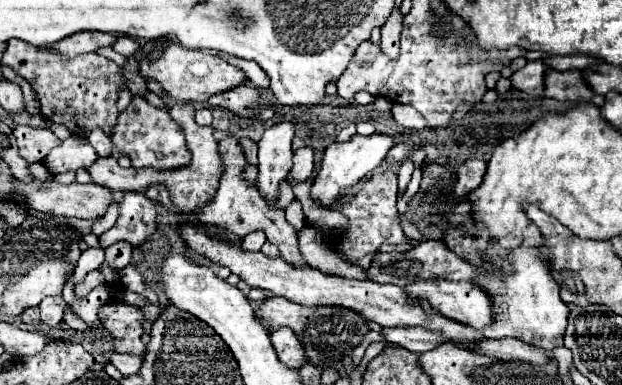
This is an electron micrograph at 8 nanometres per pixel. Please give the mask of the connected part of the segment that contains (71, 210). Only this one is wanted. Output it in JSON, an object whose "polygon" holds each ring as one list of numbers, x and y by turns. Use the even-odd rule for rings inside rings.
{"polygon":[[52,177,46,181,20,181,16,197,20,197,34,211,56,215,56,217,80,217,80,219,100,217,106,213,106,207,112,203,110,189,102,185,94,185,94,183,62,185,62,183,56,183]]}

